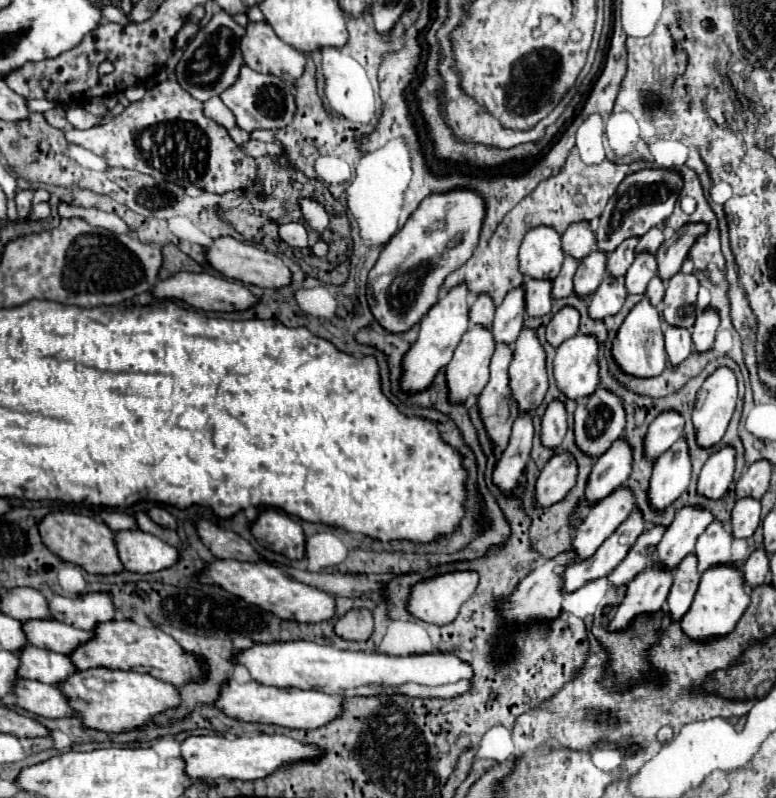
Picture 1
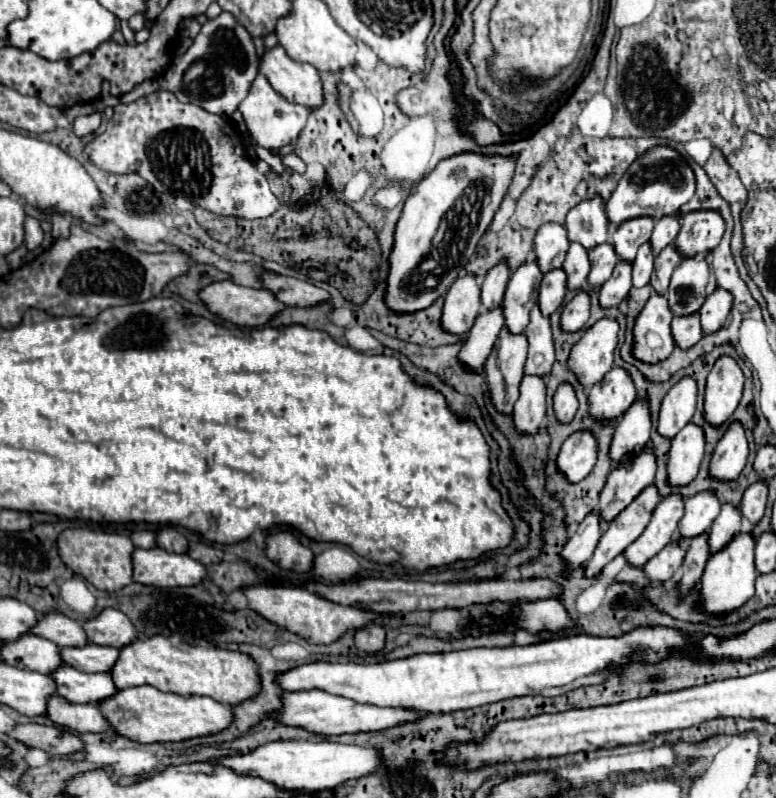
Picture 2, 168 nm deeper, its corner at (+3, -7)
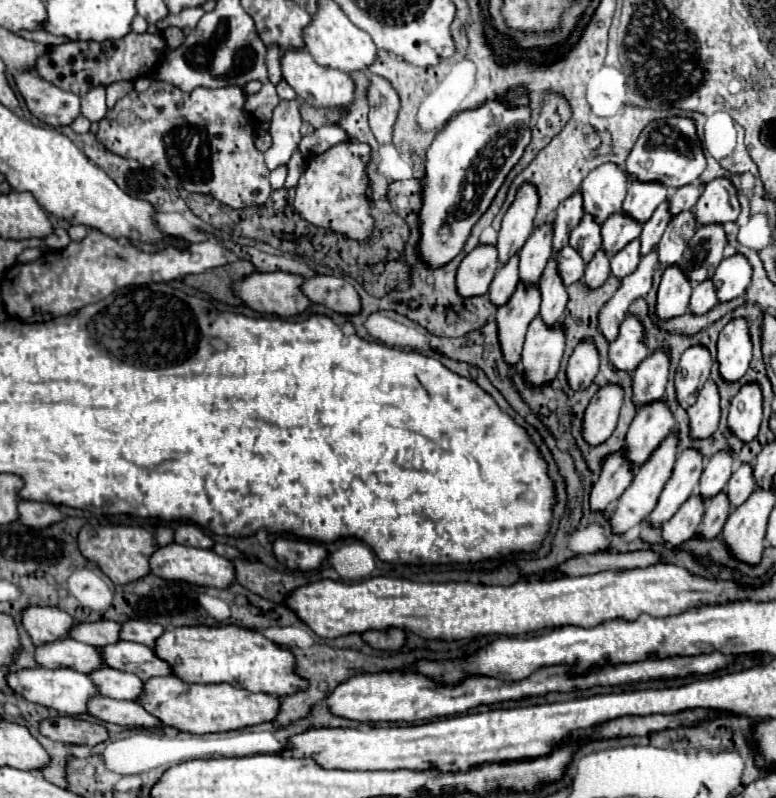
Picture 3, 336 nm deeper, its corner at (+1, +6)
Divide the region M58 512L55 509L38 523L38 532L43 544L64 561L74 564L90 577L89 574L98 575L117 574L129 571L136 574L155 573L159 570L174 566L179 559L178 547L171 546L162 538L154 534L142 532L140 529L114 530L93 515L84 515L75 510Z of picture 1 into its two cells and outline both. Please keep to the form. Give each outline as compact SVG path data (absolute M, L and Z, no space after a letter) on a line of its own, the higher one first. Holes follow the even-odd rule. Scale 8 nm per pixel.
M55 509L44 516L38 523L38 532L41 540L52 554L61 558L64 563L71 563L80 567L89 577L89 574L94 574L93 577L96 577L98 575L117 574L124 571L123 564L119 560L117 548L115 547L114 530L108 529L108 526L104 522L100 521L100 519L95 519L93 515L76 514L75 510L62 510L63 512L58 512L59 509Z
M140 529L119 530L114 532L114 539L124 571L155 573L174 566L179 559L178 547Z

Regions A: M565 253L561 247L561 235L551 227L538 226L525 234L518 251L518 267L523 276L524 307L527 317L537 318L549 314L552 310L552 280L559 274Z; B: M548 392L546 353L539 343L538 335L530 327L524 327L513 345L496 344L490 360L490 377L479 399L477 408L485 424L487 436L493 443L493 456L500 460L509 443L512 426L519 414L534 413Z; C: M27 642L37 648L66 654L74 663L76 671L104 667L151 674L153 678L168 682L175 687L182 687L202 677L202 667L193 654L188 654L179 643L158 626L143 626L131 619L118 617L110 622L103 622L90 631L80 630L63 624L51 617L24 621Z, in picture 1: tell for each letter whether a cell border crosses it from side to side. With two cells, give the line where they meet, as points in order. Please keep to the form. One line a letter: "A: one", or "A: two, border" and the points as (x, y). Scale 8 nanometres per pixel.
A: two, border (523, 277), (527, 276), (551, 281)
B: two, border (512, 345), (512, 356), (507, 368), (507, 385), (519, 413)
C: two, border (91, 632), (92, 635), (89, 639), (79, 643), (67, 654)

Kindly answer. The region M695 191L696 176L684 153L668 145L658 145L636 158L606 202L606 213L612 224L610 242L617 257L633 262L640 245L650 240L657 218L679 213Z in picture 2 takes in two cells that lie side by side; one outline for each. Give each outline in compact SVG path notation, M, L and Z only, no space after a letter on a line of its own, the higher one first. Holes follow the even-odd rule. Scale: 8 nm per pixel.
M658 145L642 153L628 167L616 190L606 202L606 213L612 227L634 217L663 217L679 213L680 207L692 199L696 191L696 176L689 157L668 145Z
M634 217L610 229L610 242L622 261L633 262L640 245L649 241L655 227L655 217Z

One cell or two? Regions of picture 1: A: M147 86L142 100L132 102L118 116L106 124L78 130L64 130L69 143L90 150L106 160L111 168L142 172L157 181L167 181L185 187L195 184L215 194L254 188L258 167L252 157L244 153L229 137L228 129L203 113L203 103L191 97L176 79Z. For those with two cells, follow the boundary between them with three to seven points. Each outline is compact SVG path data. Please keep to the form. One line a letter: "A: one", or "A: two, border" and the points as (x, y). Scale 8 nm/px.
A: one

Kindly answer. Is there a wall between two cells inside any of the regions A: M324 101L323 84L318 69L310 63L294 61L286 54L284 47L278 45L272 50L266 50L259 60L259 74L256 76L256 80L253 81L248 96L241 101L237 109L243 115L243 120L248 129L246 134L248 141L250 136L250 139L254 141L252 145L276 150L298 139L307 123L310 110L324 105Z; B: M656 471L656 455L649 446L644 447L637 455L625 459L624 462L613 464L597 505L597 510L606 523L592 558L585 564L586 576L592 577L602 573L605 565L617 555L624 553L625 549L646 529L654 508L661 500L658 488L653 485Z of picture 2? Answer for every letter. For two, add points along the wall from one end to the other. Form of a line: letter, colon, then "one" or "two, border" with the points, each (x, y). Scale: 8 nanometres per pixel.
A: two, border (259, 73), (265, 77), (267, 82), (279, 94), (292, 102), (303, 104), (309, 110)
B: two, border (652, 484), (648, 484), (624, 508), (605, 521)

